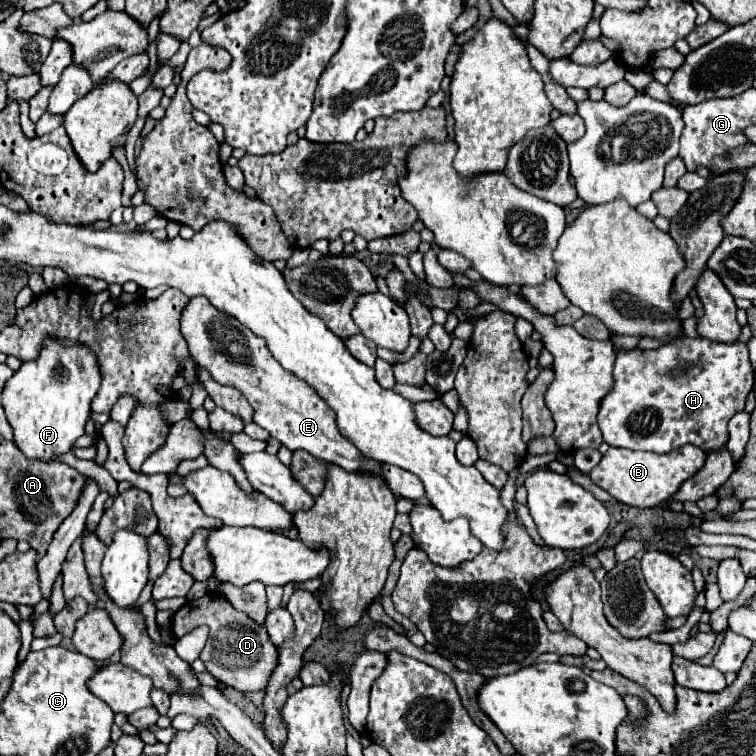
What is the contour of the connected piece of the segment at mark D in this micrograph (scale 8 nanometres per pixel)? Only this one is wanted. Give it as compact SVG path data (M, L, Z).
M206 594L198 600L186 602L172 618L172 636L180 640L184 634L192 632L194 628L206 624L210 628L208 640L204 650L200 652L200 660L204 662L206 670L222 684L240 690L240 692L254 692L264 690L270 674L278 662L276 646L270 642L266 634L266 626L254 624L246 614L232 608L232 604L220 594Z

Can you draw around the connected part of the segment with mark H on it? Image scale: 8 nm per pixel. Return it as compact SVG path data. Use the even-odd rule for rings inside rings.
M678 338L658 350L634 348L620 352L614 364L616 384L612 392L602 400L598 412L598 426L604 434L604 442L610 446L646 450L656 454L666 454L684 444L694 444L706 454L724 450L728 442L728 420L744 410L748 392L752 390L752 366L748 358L748 346L742 342L710 342L706 338ZM674 368L688 368L686 372L674 376Z

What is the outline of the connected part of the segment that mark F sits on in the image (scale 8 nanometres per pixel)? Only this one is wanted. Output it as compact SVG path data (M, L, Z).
M46 338L40 356L32 362L24 362L2 392L2 406L18 450L26 458L40 462L52 462L56 456L70 452L74 442L84 434L90 402L98 388L100 368L90 348L62 346Z

